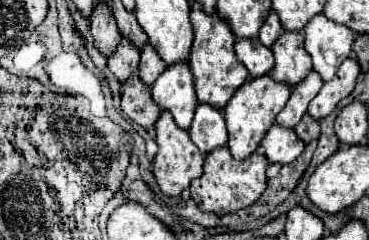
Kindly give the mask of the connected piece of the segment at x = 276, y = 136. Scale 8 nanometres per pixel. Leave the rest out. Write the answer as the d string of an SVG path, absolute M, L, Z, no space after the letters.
M274 124L262 140L262 152L270 164L292 164L304 150L304 142L294 134L294 130L280 128Z

